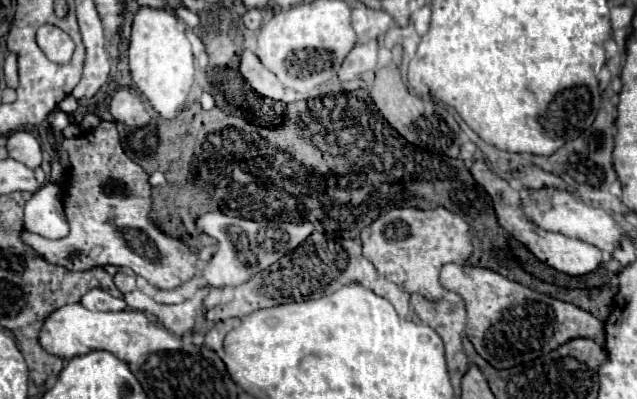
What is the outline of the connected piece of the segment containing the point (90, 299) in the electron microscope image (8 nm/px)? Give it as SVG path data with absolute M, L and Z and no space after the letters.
M102 289L88 291L80 303L90 311L124 311L126 309L124 299L116 299Z

